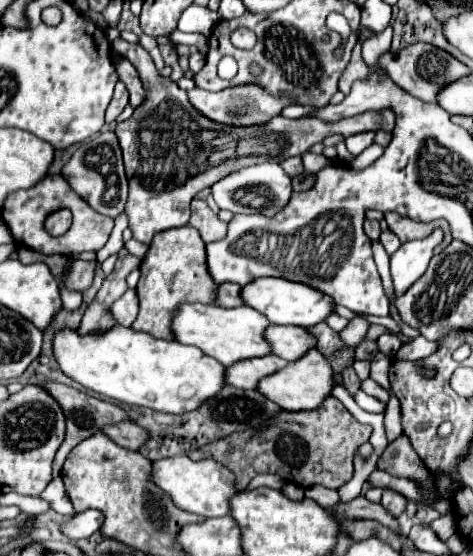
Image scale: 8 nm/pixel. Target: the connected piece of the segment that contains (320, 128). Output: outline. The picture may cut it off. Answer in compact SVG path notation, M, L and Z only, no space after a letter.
M116 39L112 43L112 49L118 51L120 55L126 55L126 59L136 67L140 81L148 93L148 97L144 99L144 103L140 107L134 109L134 115L116 125L116 137L120 141L120 149L126 157L126 177L130 183L130 195L128 195L128 203L126 203L126 215L130 219L130 229L134 233L134 239L142 241L142 243L150 243L154 237L154 231L164 231L164 229L172 229L172 227L182 227L188 223L190 219L190 201L194 199L194 195L198 191L202 191L204 187L212 187L216 181L220 181L224 175L238 171L240 167L248 167L248 165L256 165L256 163L264 163L264 161L274 161L274 163L282 163L288 157L294 155L302 155L304 151L308 151L314 143L324 141L328 135L332 133L342 133L344 137L352 135L352 133L364 133L364 131L392 131L394 129L394 111L392 109L382 109L382 111L366 111L336 123L324 123L320 119L284 119L284 117L272 117L266 123L260 125L226 125L226 123L218 123L212 121L208 117L204 117L198 109L192 107L192 103L188 101L186 91L182 91L172 79L162 77L154 63L152 57L148 55L148 51L144 51L138 43L128 43L124 39Z

